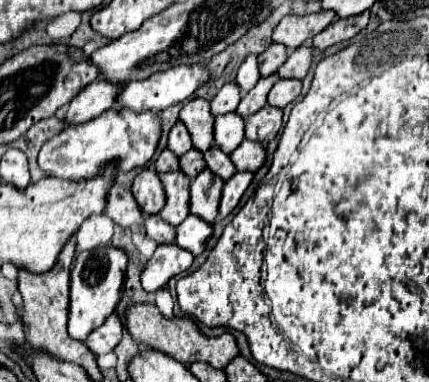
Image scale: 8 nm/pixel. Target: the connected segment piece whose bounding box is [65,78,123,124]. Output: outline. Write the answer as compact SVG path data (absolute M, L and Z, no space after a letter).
M97 78L69 102L69 112L65 120L69 124L83 124L97 118L113 106L121 90L123 86L109 86L109 82L101 82L101 78Z

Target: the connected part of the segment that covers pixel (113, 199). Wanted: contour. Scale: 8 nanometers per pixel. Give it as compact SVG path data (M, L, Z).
M113 184L109 188L107 204L103 212L121 228L131 228L135 222L141 222L143 218L141 208L137 206L131 190L121 188L119 184Z

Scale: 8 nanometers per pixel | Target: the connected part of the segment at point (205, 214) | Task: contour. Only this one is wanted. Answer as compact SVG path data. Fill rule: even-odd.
M203 170L191 182L191 212L201 216L201 220L213 224L219 212L219 198L221 198L223 182L211 170Z

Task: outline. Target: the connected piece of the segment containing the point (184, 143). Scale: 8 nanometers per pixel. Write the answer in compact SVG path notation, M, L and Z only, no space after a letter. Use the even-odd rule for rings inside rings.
M177 122L177 124L173 126L173 130L169 132L169 144L167 144L167 148L169 148L173 154L179 154L179 156L183 156L185 152L189 152L189 150L193 148L185 124Z

